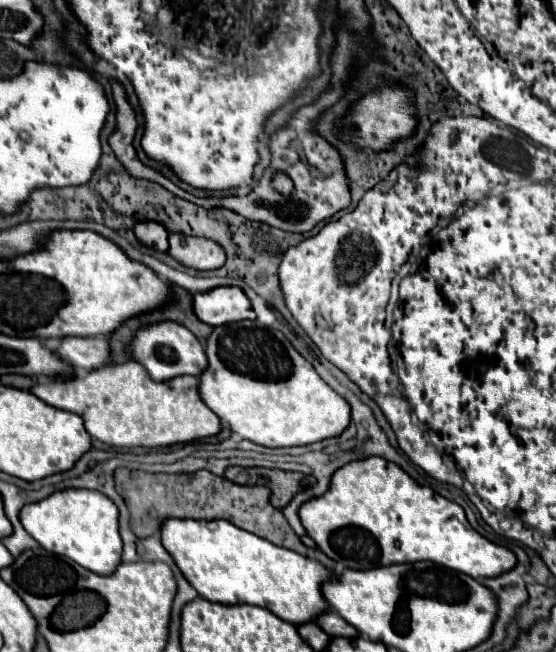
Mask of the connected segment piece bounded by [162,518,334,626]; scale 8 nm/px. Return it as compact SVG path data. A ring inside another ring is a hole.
M172 518L162 526L162 542L164 548L172 554L182 574L192 582L192 586L198 590L198 594L210 602L234 606L234 604L250 604L260 606L270 612L274 612L278 618L290 622L290 624L306 624L316 620L320 614L328 610L328 604L322 596L322 584L330 582L334 574L320 562L310 560L306 556L300 556L288 548L274 546L272 542L250 534L242 528L236 528L234 524L226 520L180 520Z

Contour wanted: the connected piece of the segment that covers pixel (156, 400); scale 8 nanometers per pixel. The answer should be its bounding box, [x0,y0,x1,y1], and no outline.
[32,360,222,448]

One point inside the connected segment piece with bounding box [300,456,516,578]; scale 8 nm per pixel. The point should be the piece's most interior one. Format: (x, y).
(374, 514)

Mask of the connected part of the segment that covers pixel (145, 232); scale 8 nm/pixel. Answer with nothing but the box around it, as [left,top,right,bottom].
[134,222,168,252]

